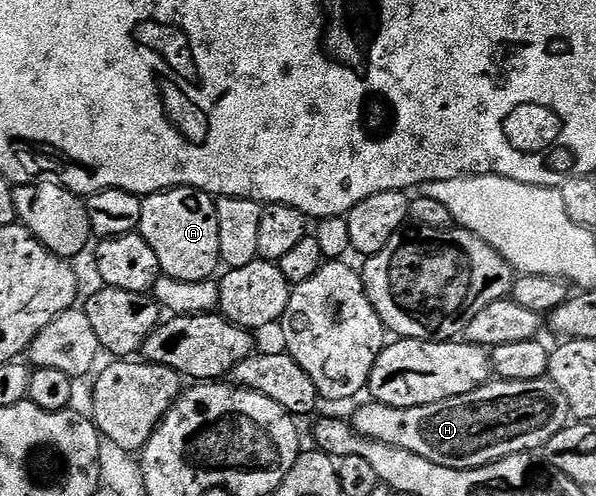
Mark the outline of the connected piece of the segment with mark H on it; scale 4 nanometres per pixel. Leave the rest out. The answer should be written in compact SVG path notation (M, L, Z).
M550 377L512 382L491 380L486 386L478 386L476 390L465 396L453 396L449 400L441 400L437 404L425 404L417 408L393 408L374 400L368 403L368 406L361 407L356 412L355 418L353 417L353 429L360 436L372 438L381 444L393 444L409 452L417 452L417 456L425 460L433 460L433 464L441 464L445 468L454 470L472 470L478 466L487 466L510 454L538 451L569 422L565 396L561 388L557 388L557 384L551 382Z

